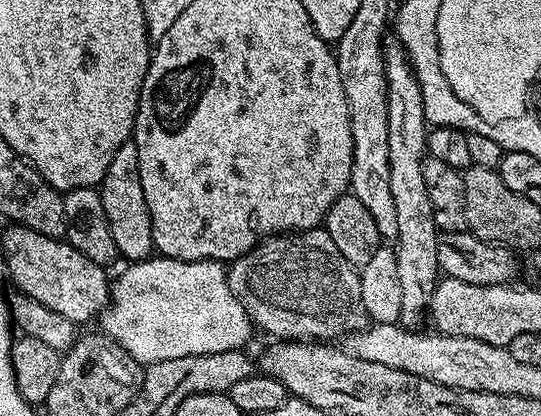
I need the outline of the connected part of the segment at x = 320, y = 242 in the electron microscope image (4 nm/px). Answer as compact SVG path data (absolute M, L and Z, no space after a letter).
M323 227L265 236L263 239L257 240L249 253L244 253L231 262L227 266L227 270L230 291L234 291L234 295L238 295L238 303L242 303L242 307L248 313L253 326L257 330L265 329L272 336L272 339L340 339L349 333L357 333L369 324L370 318L362 303L360 274L357 266L350 264L342 255L342 251L338 251L338 247L334 247L334 239L330 239L330 235Z

